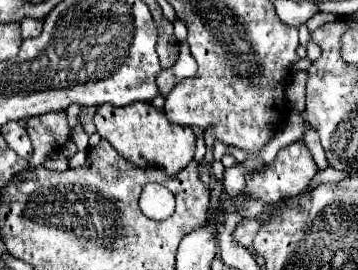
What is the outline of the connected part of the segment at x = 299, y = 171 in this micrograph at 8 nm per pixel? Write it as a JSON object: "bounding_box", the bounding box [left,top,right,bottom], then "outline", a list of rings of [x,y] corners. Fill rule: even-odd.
{"bounding_box":[232,141,318,211],"outline":[[[302,141],[290,143],[290,145],[286,145],[284,149],[278,151],[276,159],[274,159],[270,165],[264,165],[264,167],[262,167],[260,171],[256,171],[256,173],[246,173],[244,193],[242,193],[238,199],[232,199],[232,205],[234,205],[236,211],[240,211],[240,209],[242,209],[242,201],[244,201],[244,199],[250,199],[250,197],[252,197],[252,199],[258,199],[258,201],[262,201],[262,203],[268,203],[268,205],[280,203],[280,201],[284,201],[286,197],[296,197],[296,195],[300,195],[300,193],[308,187],[308,183],[310,183],[310,179],[316,175],[316,171],[318,171],[318,167],[316,167],[316,163],[314,163],[314,159],[312,159],[308,147],[306,147]]]}

